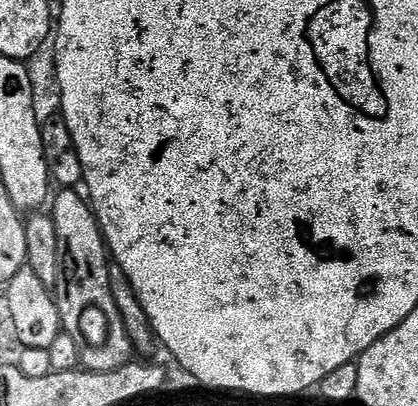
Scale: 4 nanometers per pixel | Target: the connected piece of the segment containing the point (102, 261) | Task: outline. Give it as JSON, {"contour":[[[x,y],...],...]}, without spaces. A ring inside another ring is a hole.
{"contour":[[[60,189],[51,198],[50,216],[57,231],[59,269],[54,296],[63,332],[74,339],[80,352],[80,365],[94,371],[114,371],[133,360],[130,337],[122,327],[114,295],[110,291],[108,267],[110,254],[104,244],[104,232],[96,221],[92,206],[76,189]]]}

